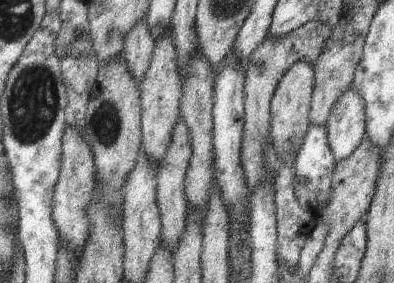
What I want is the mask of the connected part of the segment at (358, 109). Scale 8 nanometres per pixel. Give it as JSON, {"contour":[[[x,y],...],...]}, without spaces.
{"contour":[[[352,88],[344,91],[326,119],[326,139],[334,161],[350,157],[365,136],[364,101]]]}

